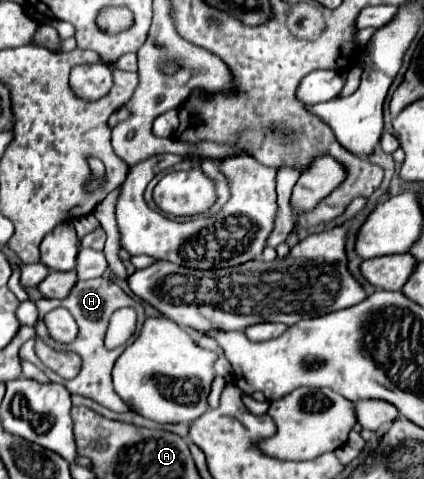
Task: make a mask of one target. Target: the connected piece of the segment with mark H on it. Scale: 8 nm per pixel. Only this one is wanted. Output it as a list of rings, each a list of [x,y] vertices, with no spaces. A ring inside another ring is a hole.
[[[98,277],[98,279],[88,279],[88,281],[78,281],[78,283],[76,283],[76,285],[74,285],[74,287],[72,287],[72,291],[70,291],[70,295],[68,295],[68,297],[66,297],[66,299],[60,299],[60,301],[56,301],[56,299],[38,299],[38,301],[36,301],[36,307],[38,307],[38,313],[40,313],[40,315],[44,315],[44,313],[48,313],[48,311],[50,311],[50,309],[54,309],[54,307],[66,307],[66,309],[68,309],[68,311],[70,311],[70,313],[72,313],[72,315],[74,315],[74,319],[76,319],[76,323],[78,323],[78,329],[80,329],[80,333],[78,333],[78,337],[76,337],[76,341],[74,341],[74,343],[70,343],[70,345],[54,345],[54,343],[50,343],[50,345],[52,345],[52,347],[58,347],[58,349],[66,349],[66,351],[70,351],[70,353],[78,353],[78,355],[80,355],[80,359],[82,359],[82,369],[80,369],[80,373],[78,373],[78,375],[76,375],[76,377],[74,377],[74,379],[62,379],[62,377],[58,377],[58,375],[56,375],[56,373],[54,373],[54,371],[52,371],[52,369],[48,369],[48,367],[46,367],[46,365],[44,365],[44,363],[40,363],[40,359],[38,359],[38,357],[36,357],[36,353],[34,353],[34,339],[30,339],[30,341],[26,341],[26,343],[24,343],[24,345],[22,345],[22,349],[20,349],[20,357],[22,357],[22,359],[26,359],[26,361],[32,361],[32,363],[34,363],[34,365],[36,365],[36,367],[38,367],[38,369],[42,369],[42,371],[44,371],[44,373],[46,373],[46,375],[48,375],[48,377],[50,377],[50,381],[56,381],[56,383],[62,383],[62,385],[64,385],[64,387],[66,387],[66,389],[68,389],[68,391],[70,391],[70,393],[72,393],[72,395],[82,395],[82,397],[90,397],[90,399],[94,399],[94,401],[96,401],[96,403],[100,403],[100,405],[104,405],[104,407],[108,407],[108,409],[112,409],[112,411],[118,411],[118,413],[124,413],[124,411],[128,411],[128,405],[126,405],[126,403],[124,403],[124,401],[122,401],[122,399],[120,399],[120,397],[118,397],[118,395],[116,395],[116,393],[114,393],[114,389],[112,389],[112,379],[110,379],[110,373],[112,373],[112,367],[114,367],[114,361],[116,361],[116,359],[118,359],[118,355],[120,355],[120,353],[122,353],[122,351],[124,351],[124,345],[130,345],[130,343],[132,343],[132,341],[134,341],[134,339],[136,339],[136,335],[138,335],[138,331],[140,331],[140,327],[142,327],[142,323],[144,323],[144,319],[146,319],[146,315],[144,315],[144,309],[142,309],[142,305],[140,305],[140,303],[138,303],[138,301],[134,301],[134,299],[132,299],[132,297],[130,297],[130,295],[126,295],[126,293],[124,293],[124,291],[122,291],[122,289],[120,289],[120,287],[118,287],[118,285],[116,285],[116,283],[114,283],[114,281],[112,281],[112,279],[108,279],[108,277]],[[120,307],[134,307],[134,311],[136,311],[136,315],[138,315],[138,329],[136,329],[136,333],[134,333],[134,335],[132,335],[132,337],[130,337],[130,341],[128,341],[128,343],[124,343],[124,345],[122,345],[122,347],[116,347],[116,349],[106,349],[106,347],[104,347],[104,333],[106,333],[106,327],[108,327],[108,319],[110,319],[110,315],[112,315],[112,313],[114,313],[114,311],[116,311],[116,309],[120,309]]]

